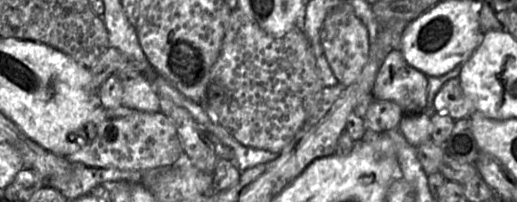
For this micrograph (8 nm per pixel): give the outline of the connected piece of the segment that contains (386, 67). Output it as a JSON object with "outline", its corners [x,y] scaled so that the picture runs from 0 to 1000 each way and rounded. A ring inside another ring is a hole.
{"outline":[[[774,243],[754,252],[729,361],[720,480],[760,500],[781,564],[816,559],[826,530],[828,381],[795,332]]]}

